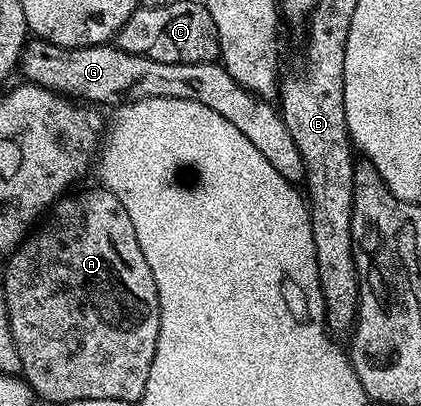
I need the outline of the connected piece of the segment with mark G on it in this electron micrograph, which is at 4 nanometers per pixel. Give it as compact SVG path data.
M35 38L24 47L18 67L21 72L23 68L22 79L26 83L95 106L145 98L185 98L189 102L201 102L201 106L209 106L209 110L233 122L235 129L245 134L245 138L249 138L249 142L265 154L267 166L275 168L277 174L281 174L292 186L298 185L298 180L300 183L307 175L301 150L297 150L297 142L293 142L293 134L289 134L278 107L264 97L245 90L245 86L238 84L222 63L214 60L153 62L153 58L129 54L111 42L66 48Z

